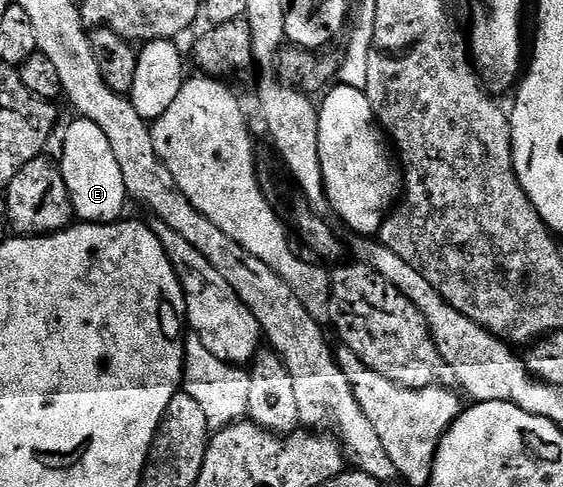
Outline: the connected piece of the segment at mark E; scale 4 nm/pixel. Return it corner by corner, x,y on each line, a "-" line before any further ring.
78,117
65,130
65,139
61,142
61,158
59,165
61,175
67,184
67,192
71,196
74,215
82,223
115,222
122,217
127,203
123,172
115,161
115,152
111,152
111,144
107,136
103,136
100,128
95,128
91,120

